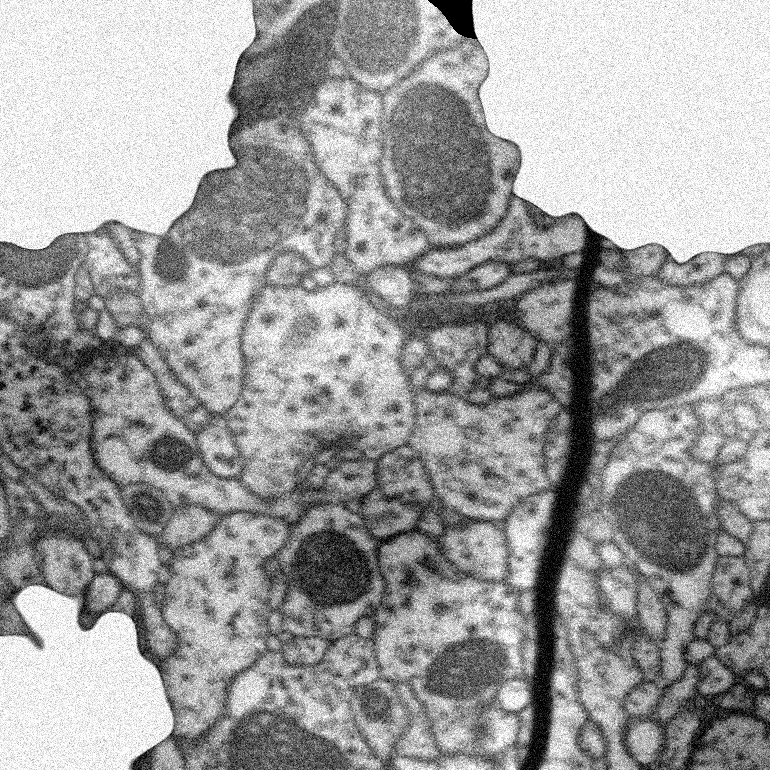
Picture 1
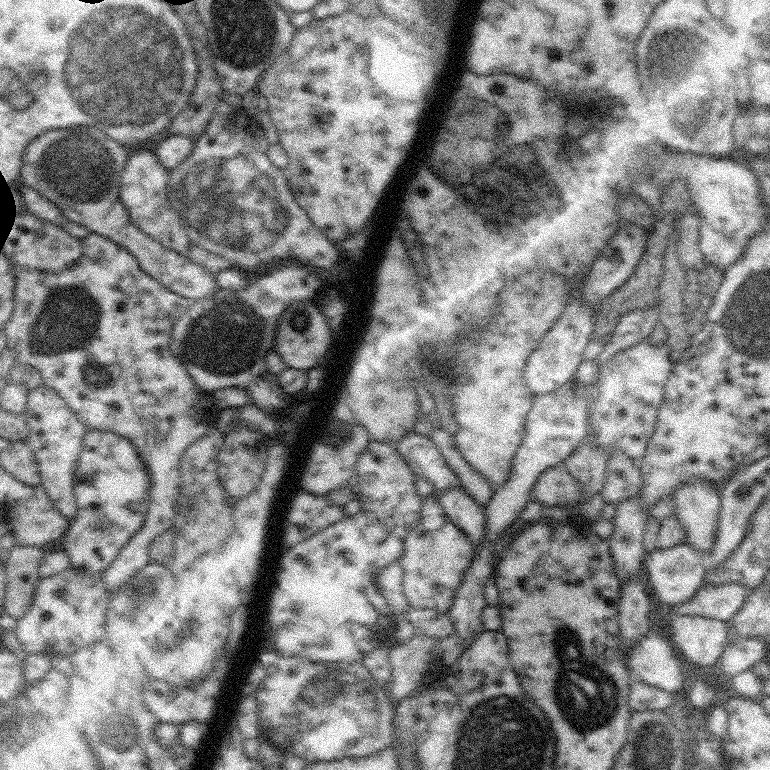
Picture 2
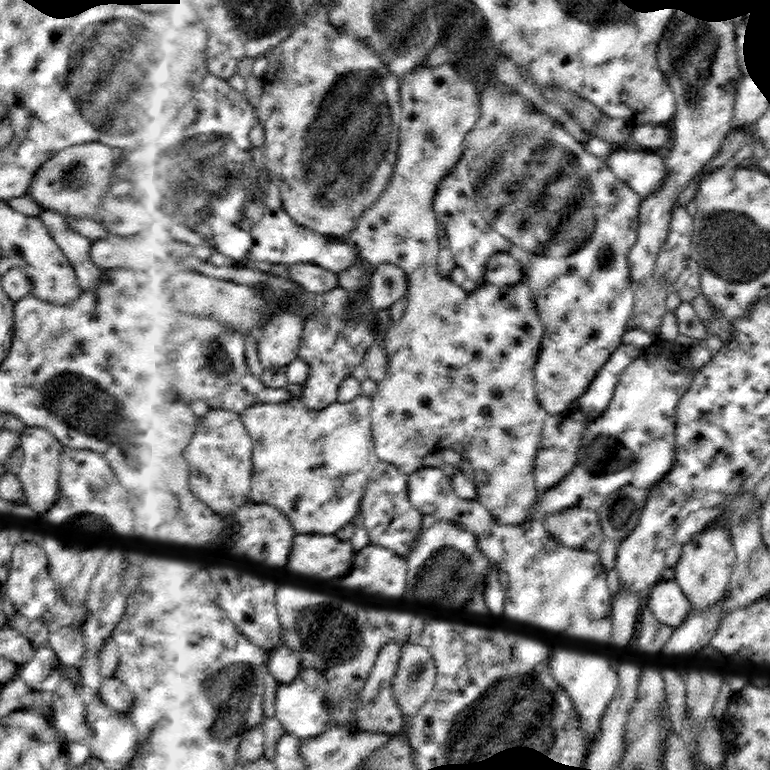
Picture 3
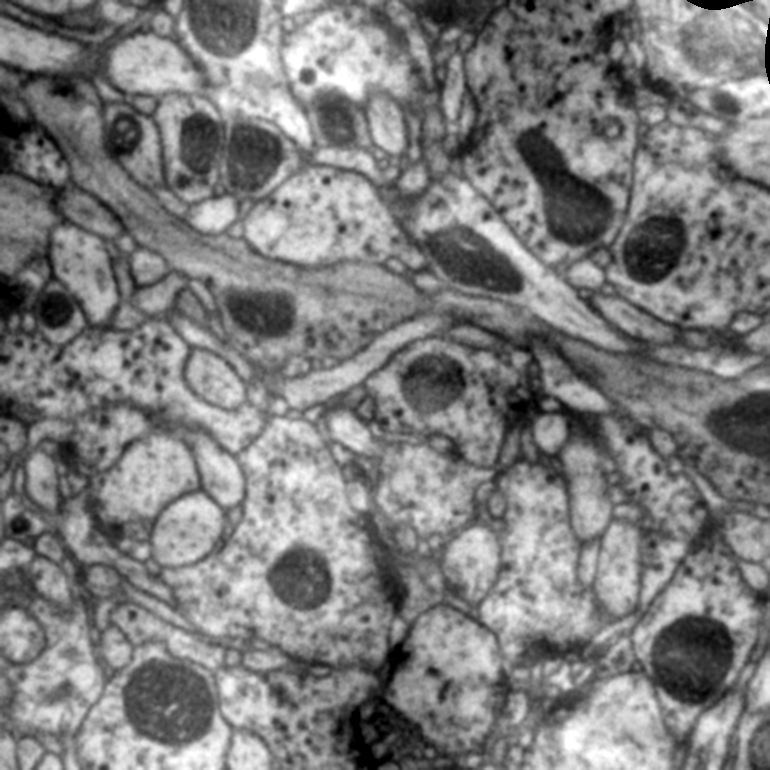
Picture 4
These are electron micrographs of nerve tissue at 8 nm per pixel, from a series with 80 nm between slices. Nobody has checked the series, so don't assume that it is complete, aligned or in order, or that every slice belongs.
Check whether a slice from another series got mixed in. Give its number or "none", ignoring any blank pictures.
4

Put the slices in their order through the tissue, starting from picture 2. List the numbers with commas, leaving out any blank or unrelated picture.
2, 3, 1

